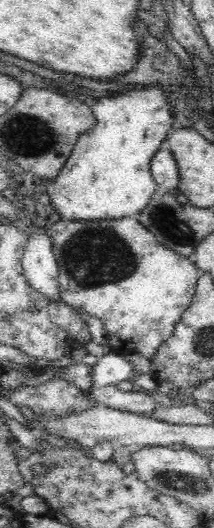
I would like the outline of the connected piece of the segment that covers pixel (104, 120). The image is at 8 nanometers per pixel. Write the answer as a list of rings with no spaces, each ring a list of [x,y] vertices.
[[[145,83],[97,97],[92,105],[95,126],[80,136],[69,160],[45,192],[62,214],[61,218],[137,218],[137,213],[158,189],[151,172],[151,160],[174,129],[177,114],[169,95],[161,83]]]

